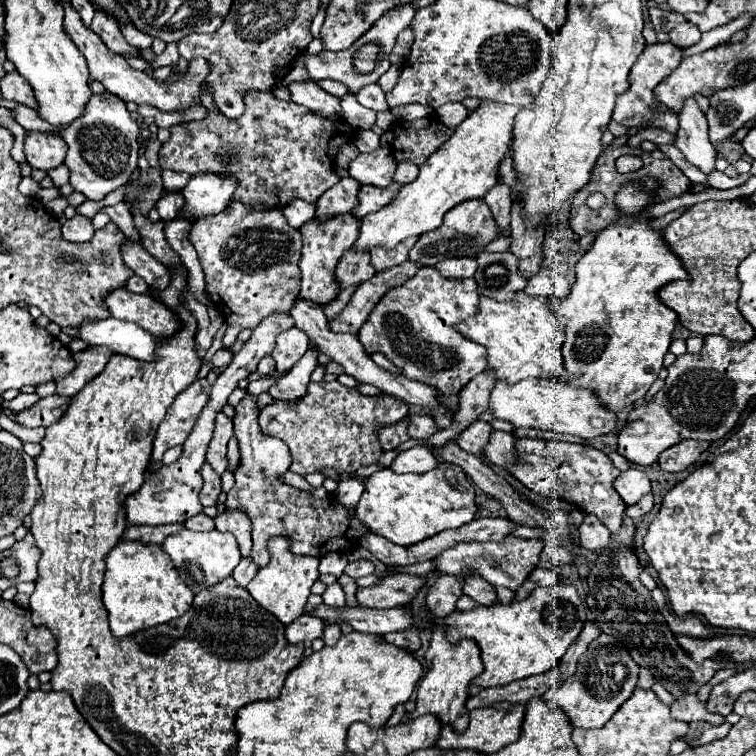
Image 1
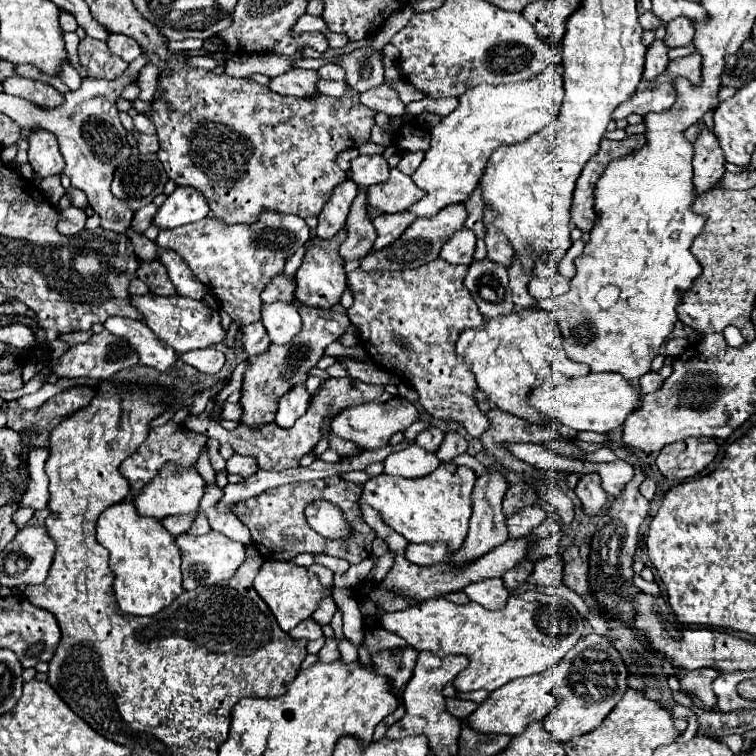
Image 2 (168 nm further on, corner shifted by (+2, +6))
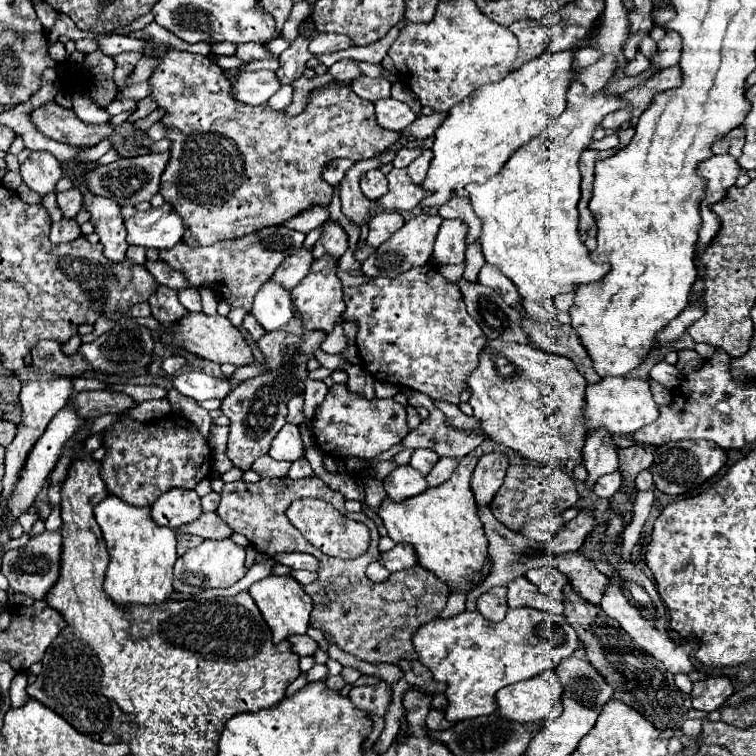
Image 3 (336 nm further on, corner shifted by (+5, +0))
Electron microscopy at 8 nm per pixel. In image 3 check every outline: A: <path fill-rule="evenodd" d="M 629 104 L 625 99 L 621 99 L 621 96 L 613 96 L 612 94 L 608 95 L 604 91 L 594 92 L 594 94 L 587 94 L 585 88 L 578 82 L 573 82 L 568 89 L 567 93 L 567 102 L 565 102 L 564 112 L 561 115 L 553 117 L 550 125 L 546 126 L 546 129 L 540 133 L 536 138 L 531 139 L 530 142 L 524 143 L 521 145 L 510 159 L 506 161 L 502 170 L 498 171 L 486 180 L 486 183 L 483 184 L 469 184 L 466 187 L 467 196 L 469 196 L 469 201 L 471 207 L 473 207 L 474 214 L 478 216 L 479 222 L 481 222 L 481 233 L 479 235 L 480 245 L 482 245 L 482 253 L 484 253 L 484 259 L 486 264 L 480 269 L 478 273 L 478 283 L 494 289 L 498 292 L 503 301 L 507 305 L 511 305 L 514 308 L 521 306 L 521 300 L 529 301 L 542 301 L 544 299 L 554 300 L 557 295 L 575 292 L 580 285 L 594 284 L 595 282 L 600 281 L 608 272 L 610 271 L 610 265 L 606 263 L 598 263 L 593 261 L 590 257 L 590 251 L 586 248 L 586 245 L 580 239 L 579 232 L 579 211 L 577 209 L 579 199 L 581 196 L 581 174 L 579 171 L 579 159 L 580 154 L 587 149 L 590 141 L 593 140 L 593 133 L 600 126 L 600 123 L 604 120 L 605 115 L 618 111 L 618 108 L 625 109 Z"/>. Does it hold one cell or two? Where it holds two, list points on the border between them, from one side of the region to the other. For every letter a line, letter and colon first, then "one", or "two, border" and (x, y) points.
A: two, border (486, 264), (495, 266), (505, 274), (516, 287), (522, 299)

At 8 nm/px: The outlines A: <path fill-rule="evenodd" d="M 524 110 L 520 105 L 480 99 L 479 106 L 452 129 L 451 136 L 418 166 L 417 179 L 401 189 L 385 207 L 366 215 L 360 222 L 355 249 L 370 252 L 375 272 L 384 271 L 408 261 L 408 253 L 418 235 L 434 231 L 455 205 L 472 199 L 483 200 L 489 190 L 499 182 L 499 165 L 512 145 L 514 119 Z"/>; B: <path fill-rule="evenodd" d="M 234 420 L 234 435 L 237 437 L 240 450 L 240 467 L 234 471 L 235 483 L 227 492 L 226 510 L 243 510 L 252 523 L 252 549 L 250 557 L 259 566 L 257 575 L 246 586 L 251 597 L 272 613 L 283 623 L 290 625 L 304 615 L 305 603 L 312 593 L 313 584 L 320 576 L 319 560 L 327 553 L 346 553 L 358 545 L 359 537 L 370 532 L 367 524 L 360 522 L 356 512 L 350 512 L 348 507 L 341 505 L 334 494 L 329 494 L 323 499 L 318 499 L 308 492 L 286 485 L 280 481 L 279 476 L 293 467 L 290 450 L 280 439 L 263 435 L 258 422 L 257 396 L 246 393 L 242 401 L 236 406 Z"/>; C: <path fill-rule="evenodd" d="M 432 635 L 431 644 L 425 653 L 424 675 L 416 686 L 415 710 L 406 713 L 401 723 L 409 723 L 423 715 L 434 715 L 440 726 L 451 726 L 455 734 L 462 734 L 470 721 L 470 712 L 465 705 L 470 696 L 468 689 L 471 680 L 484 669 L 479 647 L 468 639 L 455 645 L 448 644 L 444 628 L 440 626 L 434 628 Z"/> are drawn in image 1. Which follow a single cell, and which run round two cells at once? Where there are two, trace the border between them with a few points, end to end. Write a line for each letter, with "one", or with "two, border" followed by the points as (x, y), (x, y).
A: two, border (417, 236), (412, 235), (404, 238), (391, 248), (375, 246), (369, 251)
B: two, border (319, 558), (292, 553), (287, 540), (278, 536), (267, 543), (270, 558), (259, 568)
C: one

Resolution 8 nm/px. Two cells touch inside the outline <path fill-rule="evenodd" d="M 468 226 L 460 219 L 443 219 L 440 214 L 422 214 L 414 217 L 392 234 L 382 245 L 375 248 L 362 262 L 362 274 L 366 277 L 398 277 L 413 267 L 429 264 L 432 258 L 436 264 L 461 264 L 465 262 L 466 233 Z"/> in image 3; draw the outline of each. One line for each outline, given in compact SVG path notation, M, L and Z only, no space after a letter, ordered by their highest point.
M422 214L418 217L414 217L392 234L382 245L375 248L367 259L362 262L362 274L366 277L398 277L405 271L412 269L413 267L420 267L429 264L431 255L433 255L433 248L435 239L441 227L443 217L440 214L427 215Z
M443 219L439 227L433 255L436 264L461 264L465 262L466 233L468 226L460 219Z

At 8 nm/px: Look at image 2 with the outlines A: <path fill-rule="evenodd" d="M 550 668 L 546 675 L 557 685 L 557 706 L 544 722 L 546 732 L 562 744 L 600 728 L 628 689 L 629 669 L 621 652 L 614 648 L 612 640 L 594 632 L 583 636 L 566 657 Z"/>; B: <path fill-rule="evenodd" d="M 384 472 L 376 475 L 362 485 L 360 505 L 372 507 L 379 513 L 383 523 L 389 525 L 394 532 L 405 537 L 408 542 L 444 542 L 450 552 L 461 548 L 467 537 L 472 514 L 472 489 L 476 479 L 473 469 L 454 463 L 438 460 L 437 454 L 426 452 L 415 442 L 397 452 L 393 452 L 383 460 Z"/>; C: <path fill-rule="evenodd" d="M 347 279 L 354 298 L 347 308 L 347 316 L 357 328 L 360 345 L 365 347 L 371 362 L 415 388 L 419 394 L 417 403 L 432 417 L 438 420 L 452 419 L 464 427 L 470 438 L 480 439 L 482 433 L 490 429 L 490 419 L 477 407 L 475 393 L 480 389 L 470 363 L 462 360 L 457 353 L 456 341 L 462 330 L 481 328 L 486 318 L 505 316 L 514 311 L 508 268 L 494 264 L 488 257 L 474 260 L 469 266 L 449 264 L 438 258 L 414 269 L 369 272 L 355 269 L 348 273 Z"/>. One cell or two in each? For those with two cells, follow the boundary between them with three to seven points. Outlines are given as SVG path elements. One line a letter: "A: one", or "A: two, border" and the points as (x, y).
A: one
B: two, border (442, 462), (428, 475), (411, 479), (383, 472)
C: two, border (468, 266), (463, 280), (464, 286), (485, 318)

